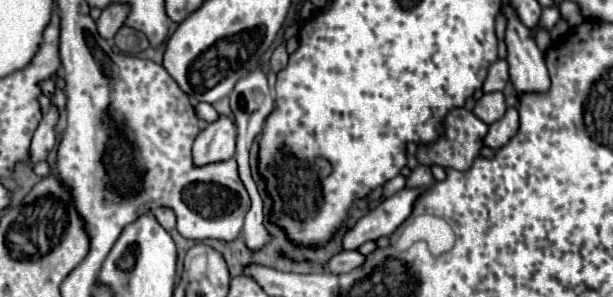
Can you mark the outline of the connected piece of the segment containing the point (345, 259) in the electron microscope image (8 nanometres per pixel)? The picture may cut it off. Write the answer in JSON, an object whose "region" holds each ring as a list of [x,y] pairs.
{"region":[[[341,251],[337,253],[335,257],[331,257],[323,269],[327,273],[349,273],[353,271],[355,267],[359,267],[361,263],[365,261],[365,257],[359,253],[359,251]]]}

